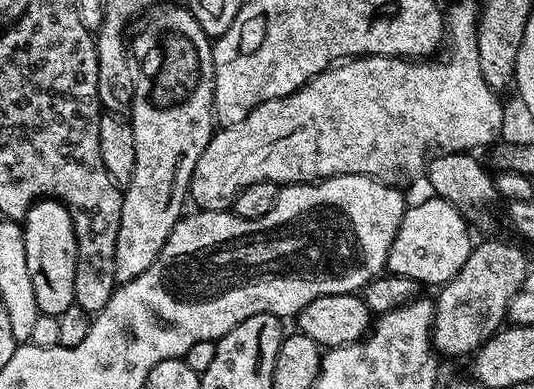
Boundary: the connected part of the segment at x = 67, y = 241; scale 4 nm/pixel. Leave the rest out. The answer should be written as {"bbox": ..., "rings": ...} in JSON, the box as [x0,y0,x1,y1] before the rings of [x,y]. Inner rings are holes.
{"bbox":[23,198,77,314],"rings":[[[56,198],[33,203],[23,219],[27,244],[27,269],[35,287],[35,304],[42,314],[62,314],[75,305],[75,272],[77,271],[77,237],[69,209]]]}

